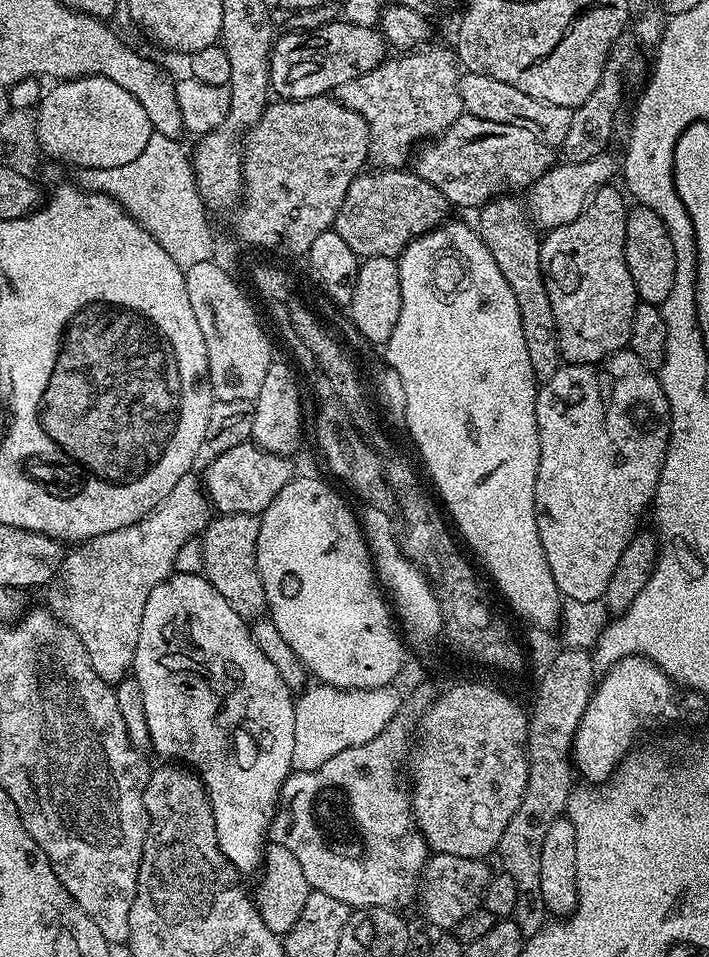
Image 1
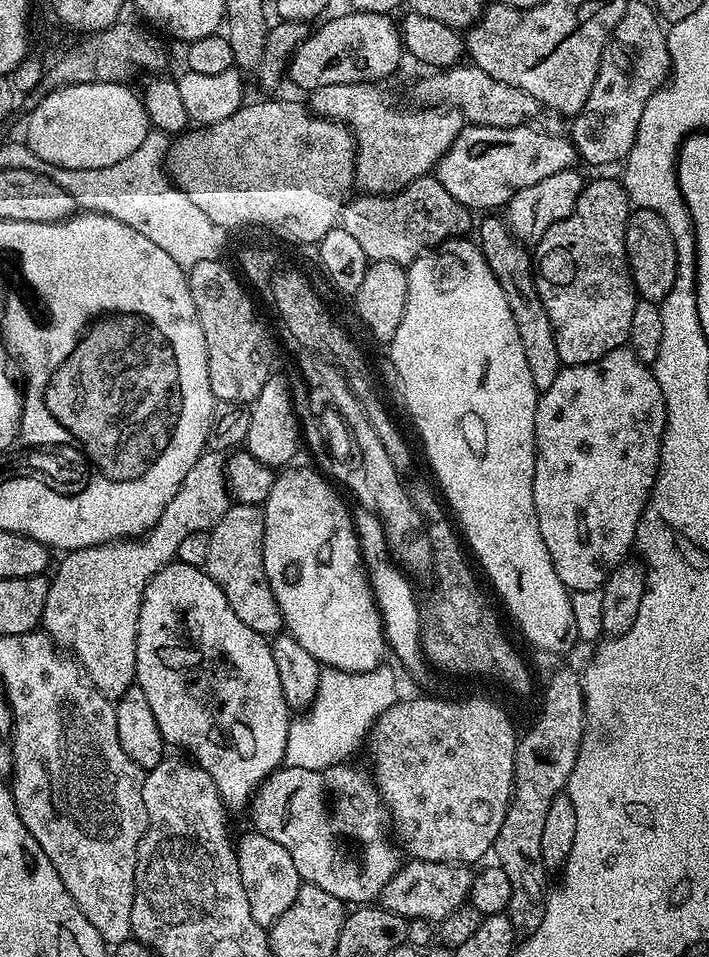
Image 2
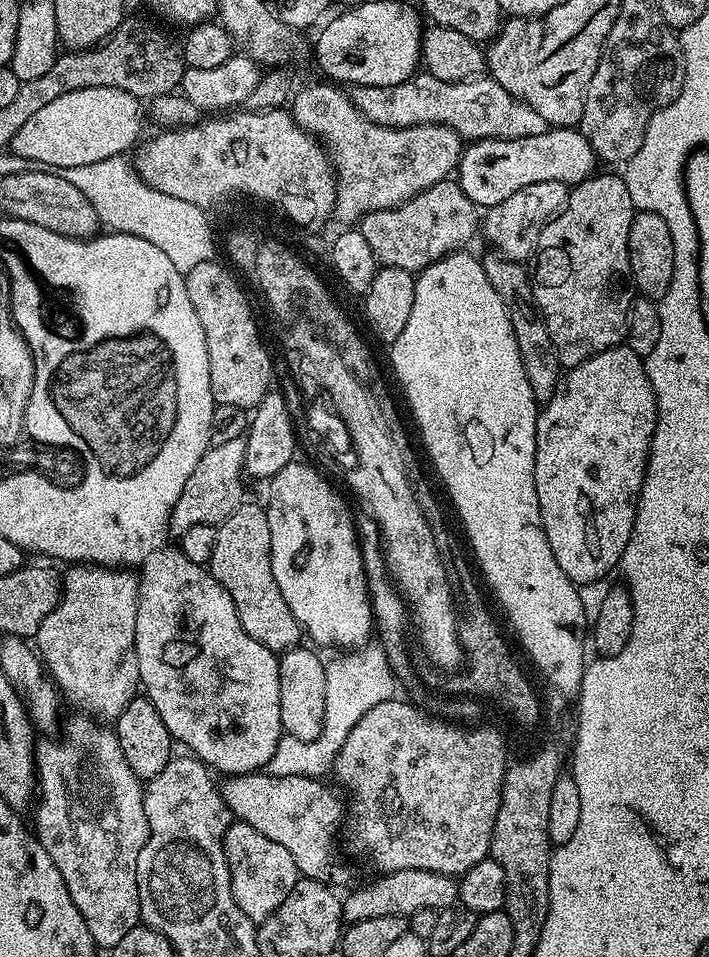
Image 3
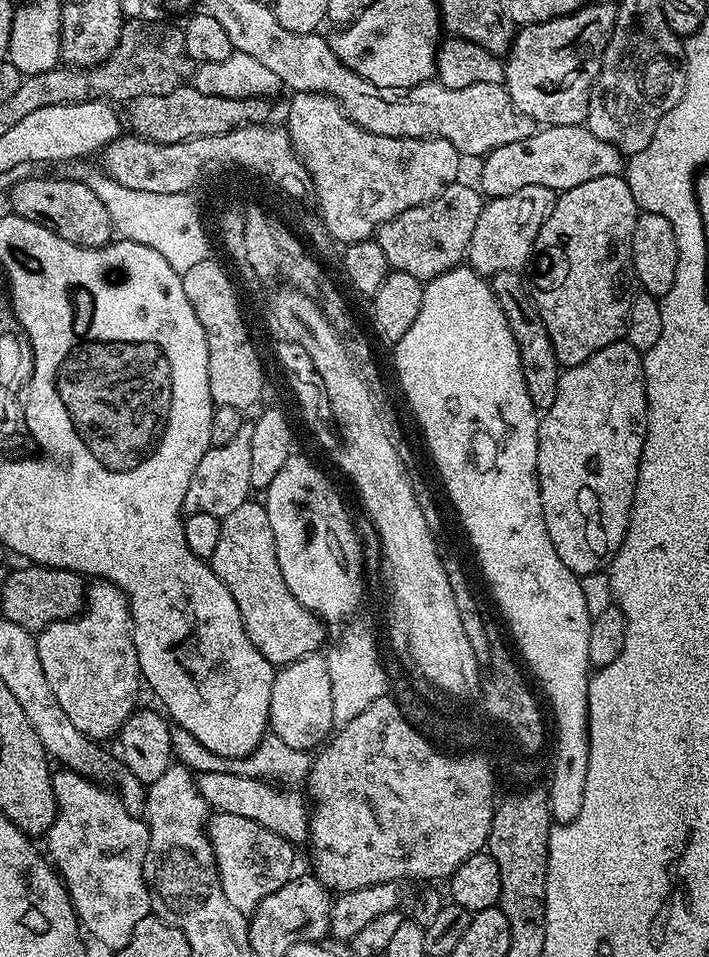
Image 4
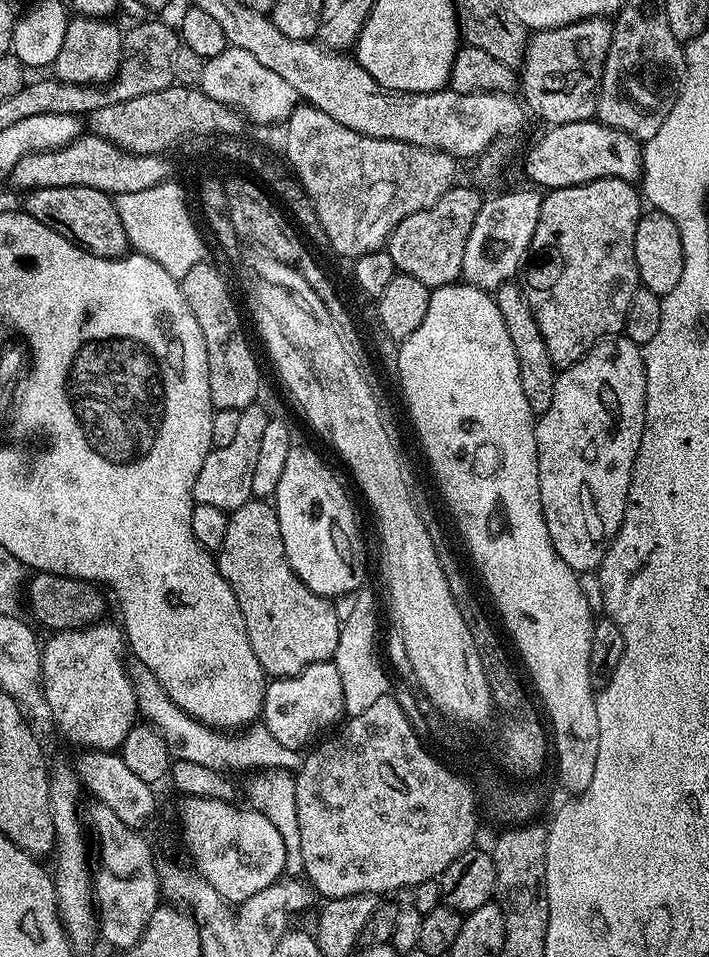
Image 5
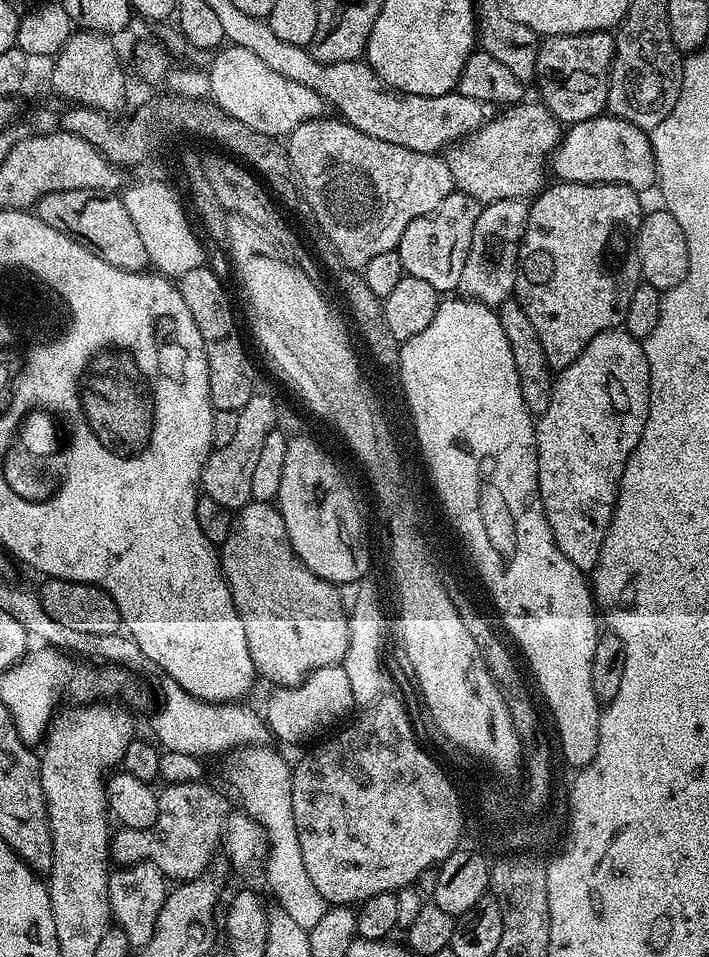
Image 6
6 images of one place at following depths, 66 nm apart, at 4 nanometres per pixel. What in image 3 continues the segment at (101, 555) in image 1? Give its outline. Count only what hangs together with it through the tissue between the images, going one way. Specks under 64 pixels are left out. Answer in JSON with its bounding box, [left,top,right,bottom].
[34,436,246,722]

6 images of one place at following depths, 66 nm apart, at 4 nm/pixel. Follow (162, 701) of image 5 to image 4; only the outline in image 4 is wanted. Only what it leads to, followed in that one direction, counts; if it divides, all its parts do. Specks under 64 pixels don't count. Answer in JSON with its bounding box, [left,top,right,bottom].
[172,728,313,786]

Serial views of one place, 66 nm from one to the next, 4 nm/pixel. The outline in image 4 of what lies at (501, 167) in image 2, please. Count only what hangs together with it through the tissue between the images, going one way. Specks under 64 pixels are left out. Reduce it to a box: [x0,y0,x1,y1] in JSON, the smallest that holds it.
[478,124,622,197]

